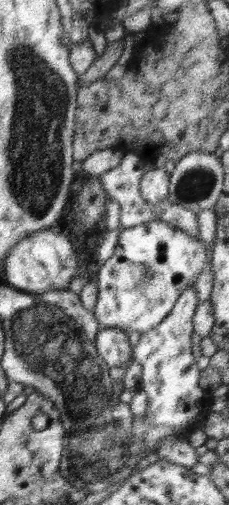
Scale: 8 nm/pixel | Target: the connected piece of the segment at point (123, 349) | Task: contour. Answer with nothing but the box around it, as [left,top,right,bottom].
[94,327,133,368]

